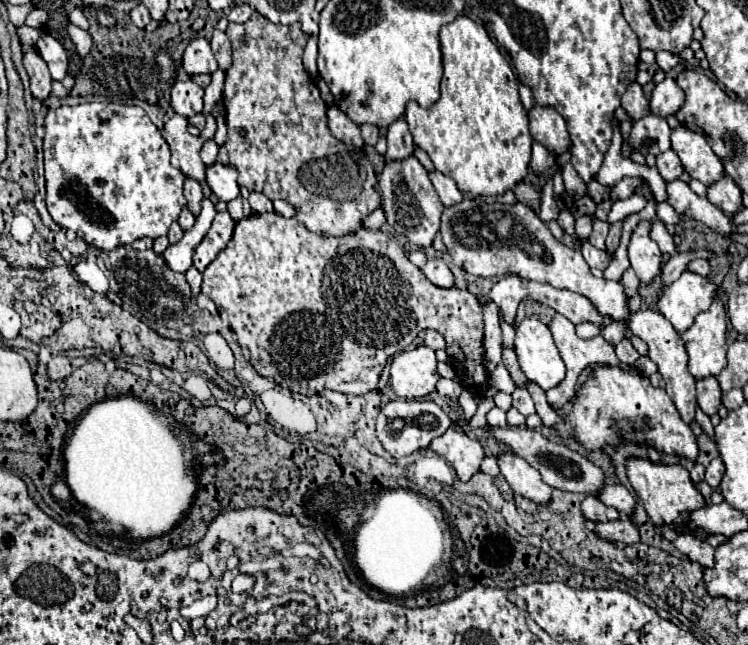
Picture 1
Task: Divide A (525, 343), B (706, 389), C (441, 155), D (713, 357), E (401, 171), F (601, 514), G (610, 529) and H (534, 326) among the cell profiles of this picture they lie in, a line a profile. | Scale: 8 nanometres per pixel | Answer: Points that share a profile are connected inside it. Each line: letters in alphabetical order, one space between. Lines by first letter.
A H
B
C
D
E
F
G

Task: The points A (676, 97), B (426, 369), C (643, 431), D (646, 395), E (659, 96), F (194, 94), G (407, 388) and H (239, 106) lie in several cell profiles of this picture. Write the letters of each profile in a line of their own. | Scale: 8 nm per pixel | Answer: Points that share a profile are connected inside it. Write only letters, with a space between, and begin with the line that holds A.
A E
B G
C D
F
H

